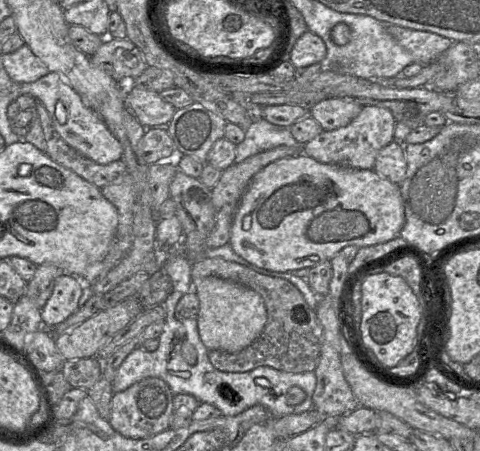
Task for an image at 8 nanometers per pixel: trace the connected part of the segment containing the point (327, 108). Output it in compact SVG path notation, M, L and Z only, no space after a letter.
M351 97L326 98L310 107L310 115L323 130L331 131L349 124L361 109Z

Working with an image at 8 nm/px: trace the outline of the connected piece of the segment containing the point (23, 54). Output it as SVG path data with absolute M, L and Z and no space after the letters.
M26 43L13 53L2 54L1 60L8 76L17 83L32 83L50 72Z

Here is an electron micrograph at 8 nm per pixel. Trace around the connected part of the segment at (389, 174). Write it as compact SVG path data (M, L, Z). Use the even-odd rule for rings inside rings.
M392 141L377 154L374 171L394 184L400 185L406 178L407 161L403 142Z

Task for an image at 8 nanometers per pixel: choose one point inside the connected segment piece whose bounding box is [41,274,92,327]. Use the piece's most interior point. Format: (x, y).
(64, 301)

